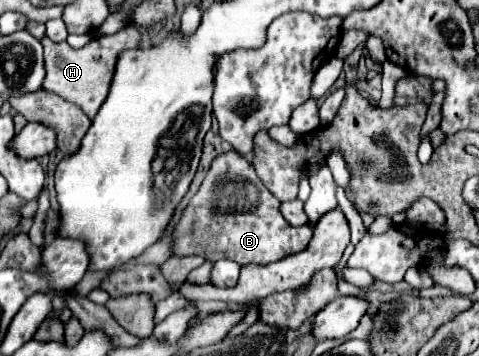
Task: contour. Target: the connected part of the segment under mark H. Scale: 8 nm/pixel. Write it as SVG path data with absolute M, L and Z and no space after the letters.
M127 26L113 36L97 36L93 42L79 50L71 48L67 42L51 42L47 36L41 38L41 44L45 48L45 80L41 88L55 92L71 104L77 104L89 118L93 118L107 98L117 56L123 50L139 48L139 32L133 26Z

